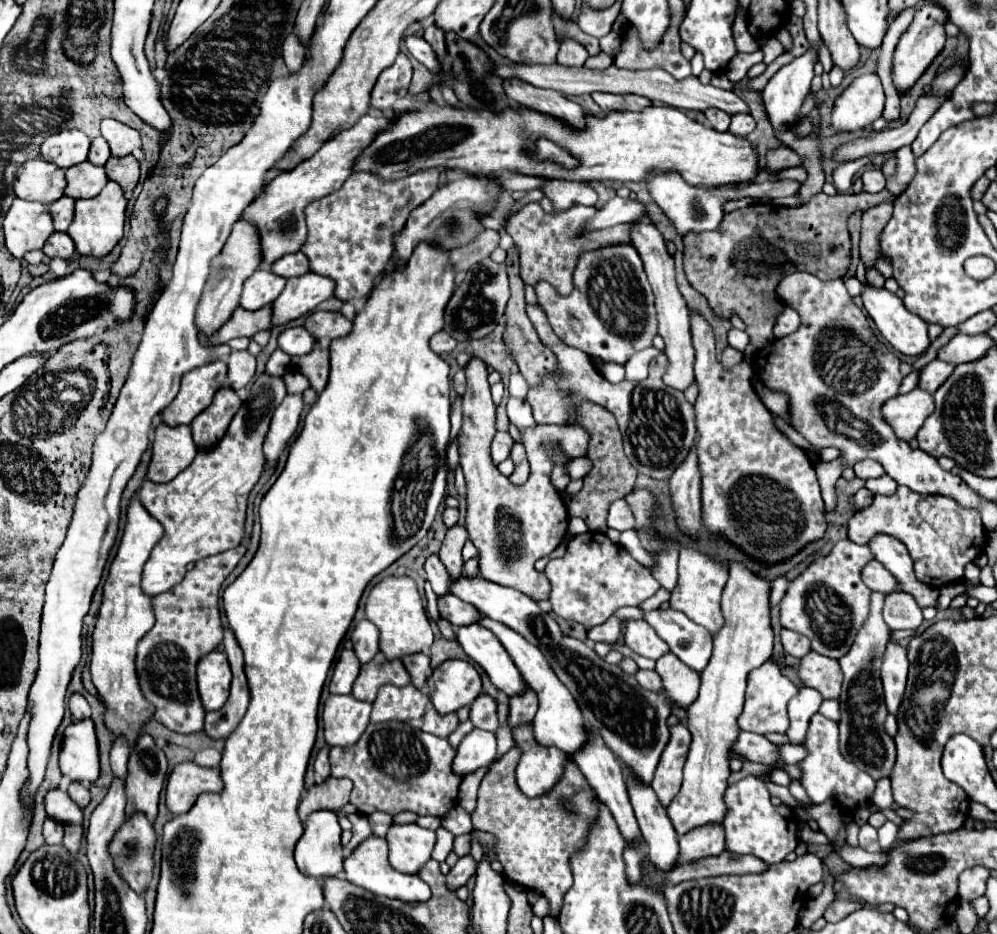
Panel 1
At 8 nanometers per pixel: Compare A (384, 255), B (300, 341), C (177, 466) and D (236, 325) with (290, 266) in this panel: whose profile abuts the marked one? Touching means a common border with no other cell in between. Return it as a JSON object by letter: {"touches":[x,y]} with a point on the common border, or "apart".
{"A":{"touches":[306,259]},"B":"apart","C":"apart","D":"apart"}

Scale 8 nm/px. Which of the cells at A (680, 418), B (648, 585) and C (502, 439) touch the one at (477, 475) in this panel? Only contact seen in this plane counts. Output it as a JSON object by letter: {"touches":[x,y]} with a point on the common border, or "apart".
{"A":{"touches":[555,424]},"B":{"touches":[549,582]},"C":{"touches":[489,451]}}

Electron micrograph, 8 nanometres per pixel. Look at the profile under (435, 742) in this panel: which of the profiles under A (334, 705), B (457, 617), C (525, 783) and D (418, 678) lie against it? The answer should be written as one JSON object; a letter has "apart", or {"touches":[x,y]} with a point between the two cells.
{"A":{"touches":[353,743]},"B":"apart","C":"apart","D":"apart"}

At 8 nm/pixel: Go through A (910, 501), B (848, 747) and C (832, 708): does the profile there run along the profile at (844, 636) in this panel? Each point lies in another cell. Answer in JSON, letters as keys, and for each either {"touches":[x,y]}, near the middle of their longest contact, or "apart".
{"A":{"touches":[856,543]},"B":{"touches":[860,627]},"C":"apart"}

